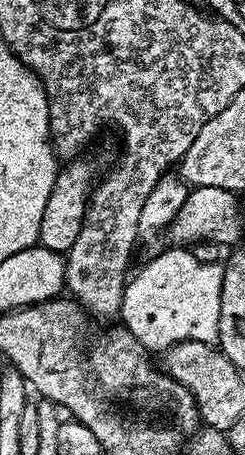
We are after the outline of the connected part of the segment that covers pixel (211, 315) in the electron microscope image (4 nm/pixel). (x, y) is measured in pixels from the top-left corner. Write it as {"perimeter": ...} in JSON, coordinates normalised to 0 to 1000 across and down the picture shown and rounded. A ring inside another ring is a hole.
{"perimeter":[[[698,545],[641,558],[559,604],[531,609],[510,624],[494,653],[502,716],[539,738],[592,760],[608,774],[665,774],[722,752],[882,754],[902,684],[902,635],[910,633],[914,591],[886,576],[833,576],[800,567],[771,545]]]}

